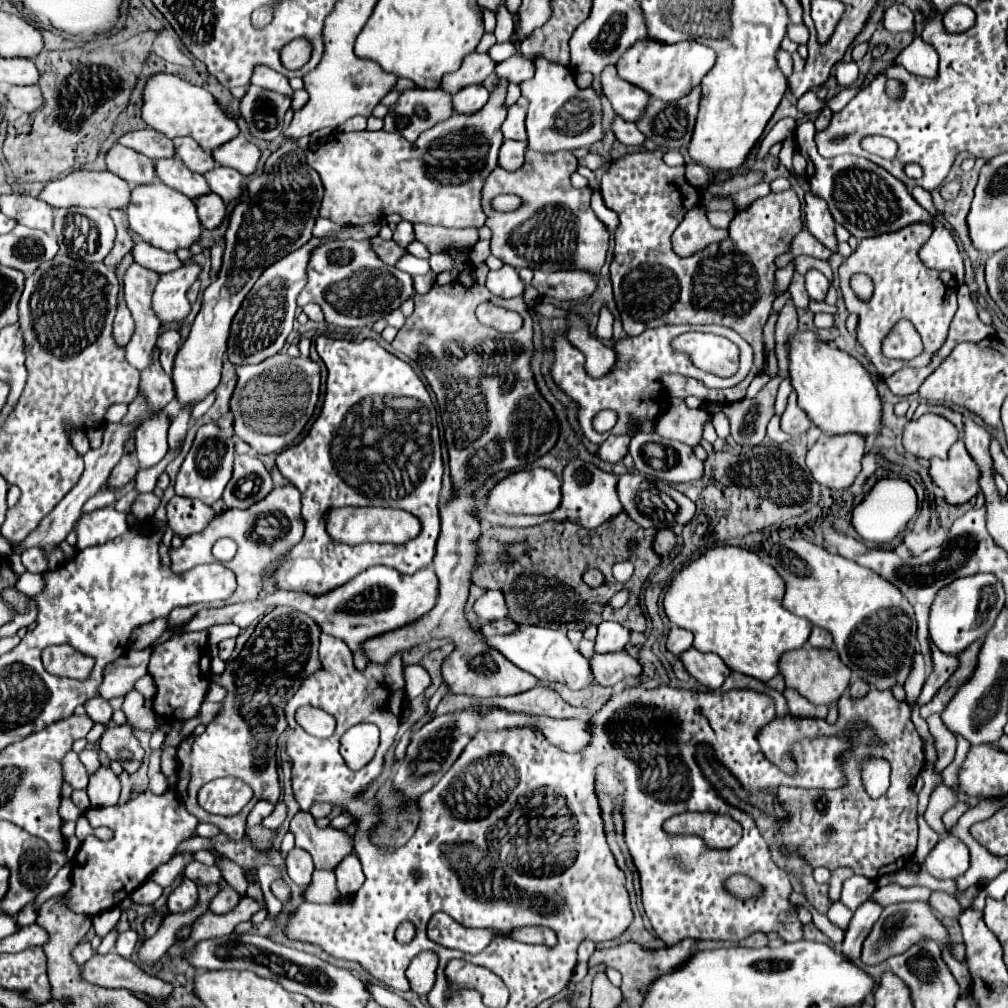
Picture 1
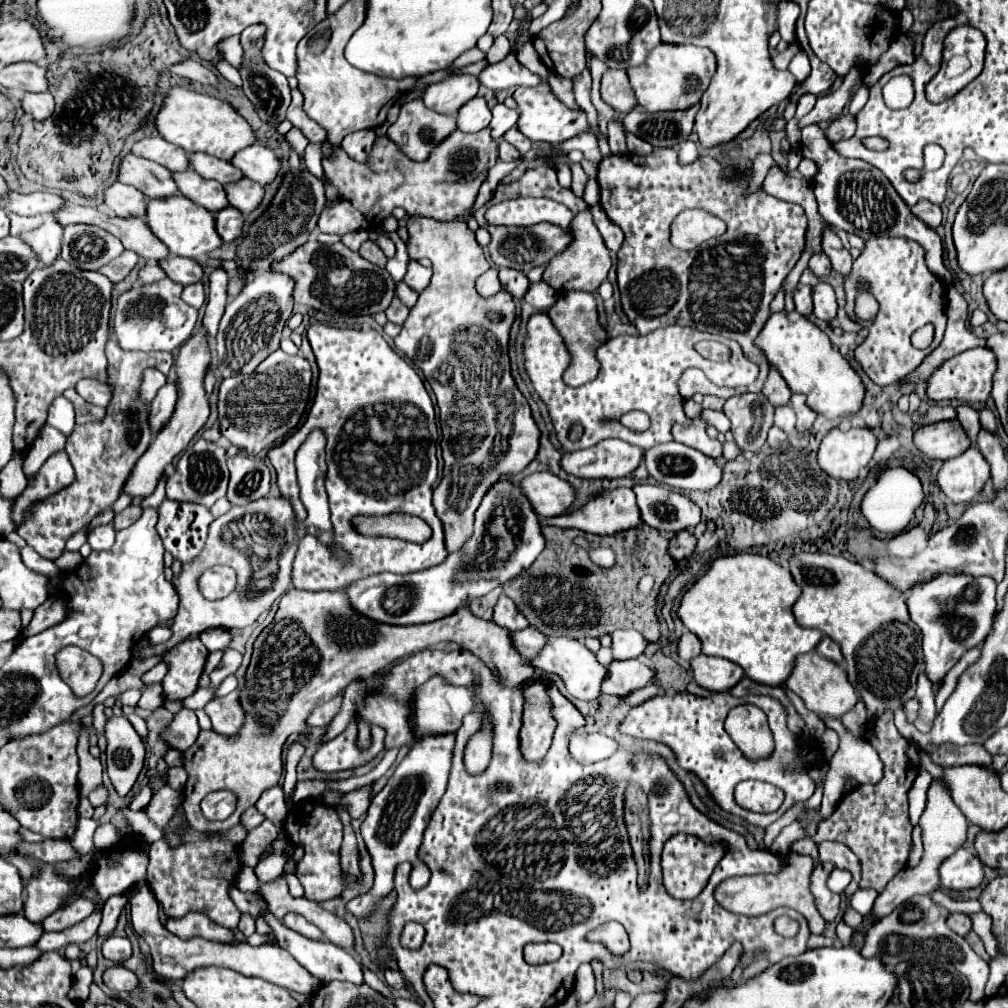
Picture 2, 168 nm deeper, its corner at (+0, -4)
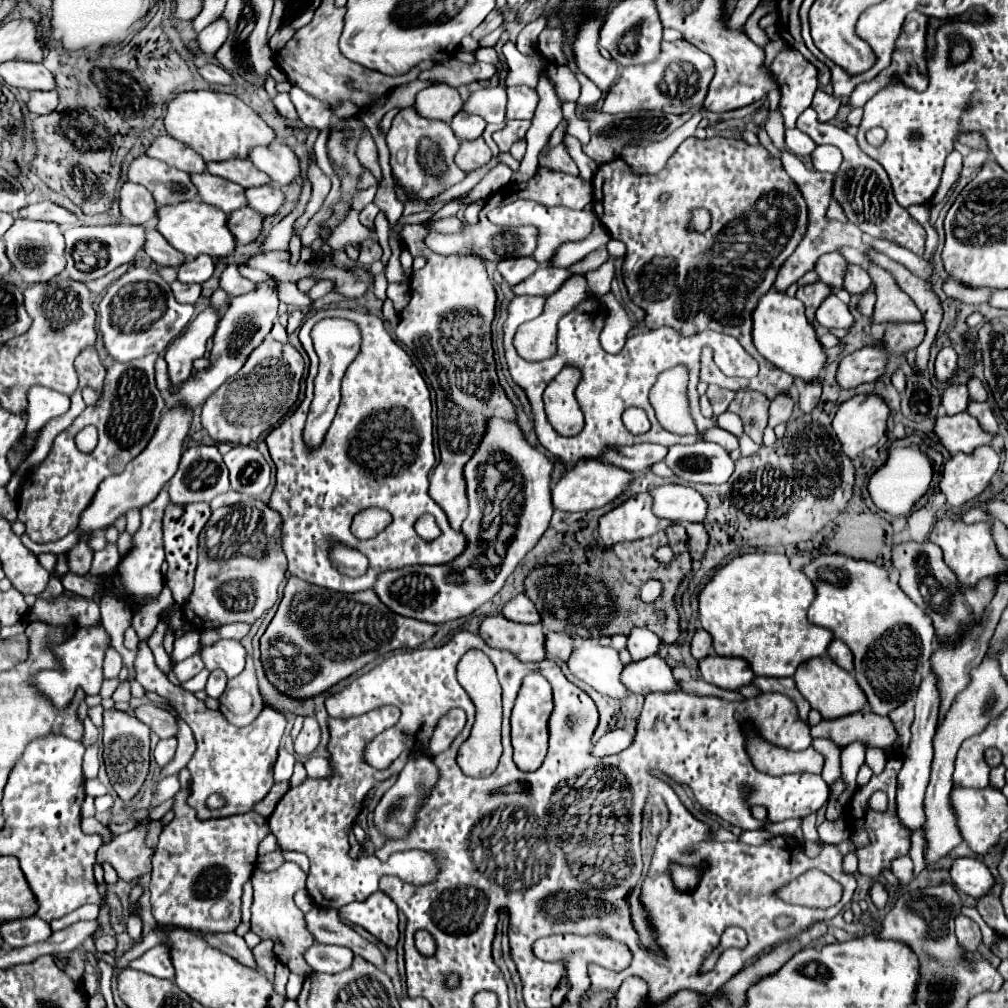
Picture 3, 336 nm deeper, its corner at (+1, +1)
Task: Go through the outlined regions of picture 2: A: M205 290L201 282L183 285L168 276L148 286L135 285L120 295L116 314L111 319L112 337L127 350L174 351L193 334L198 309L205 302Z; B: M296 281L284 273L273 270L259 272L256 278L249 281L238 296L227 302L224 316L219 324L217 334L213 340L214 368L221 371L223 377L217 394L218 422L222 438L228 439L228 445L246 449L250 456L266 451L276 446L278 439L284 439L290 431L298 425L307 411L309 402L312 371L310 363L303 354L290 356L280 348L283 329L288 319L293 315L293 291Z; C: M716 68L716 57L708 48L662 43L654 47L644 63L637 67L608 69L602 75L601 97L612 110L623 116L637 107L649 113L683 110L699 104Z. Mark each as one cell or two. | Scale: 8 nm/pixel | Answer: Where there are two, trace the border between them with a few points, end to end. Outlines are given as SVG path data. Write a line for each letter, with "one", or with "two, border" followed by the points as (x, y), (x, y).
A: two, border (185, 286), (181, 290), (180, 296), (196, 310)
B: two, border (280, 349), (274, 350), (250, 373), (223, 378)
C: two, border (626, 70), (625, 73), (638, 106)

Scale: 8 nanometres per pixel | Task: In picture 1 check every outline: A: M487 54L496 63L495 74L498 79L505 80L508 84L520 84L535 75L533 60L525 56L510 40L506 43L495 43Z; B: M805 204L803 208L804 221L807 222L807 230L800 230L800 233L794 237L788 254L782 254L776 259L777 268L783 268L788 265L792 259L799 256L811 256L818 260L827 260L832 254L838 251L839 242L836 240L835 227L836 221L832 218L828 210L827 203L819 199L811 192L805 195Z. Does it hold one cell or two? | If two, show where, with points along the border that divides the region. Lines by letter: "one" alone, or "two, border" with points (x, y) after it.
A: two, border (524, 56), (512, 54), (496, 64)
B: two, border (807, 229), (821, 244), (833, 253)

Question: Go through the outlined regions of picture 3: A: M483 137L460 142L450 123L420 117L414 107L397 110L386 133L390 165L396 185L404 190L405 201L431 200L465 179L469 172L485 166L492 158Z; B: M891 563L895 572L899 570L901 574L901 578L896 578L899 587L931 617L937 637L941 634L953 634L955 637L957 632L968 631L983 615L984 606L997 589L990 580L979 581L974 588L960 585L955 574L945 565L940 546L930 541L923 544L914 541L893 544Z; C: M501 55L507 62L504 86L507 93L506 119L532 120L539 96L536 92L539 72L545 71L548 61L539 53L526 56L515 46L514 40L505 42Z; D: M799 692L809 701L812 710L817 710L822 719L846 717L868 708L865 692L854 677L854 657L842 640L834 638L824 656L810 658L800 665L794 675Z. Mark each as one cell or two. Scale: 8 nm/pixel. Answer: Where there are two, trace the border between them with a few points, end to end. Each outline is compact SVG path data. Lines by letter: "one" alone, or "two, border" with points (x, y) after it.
A: two, border (460, 142), (454, 156), (454, 161), (467, 173)
B: one
C: two, border (506, 88), (523, 84), (535, 89)
D: two, border (826, 655), (840, 667), (853, 675)

